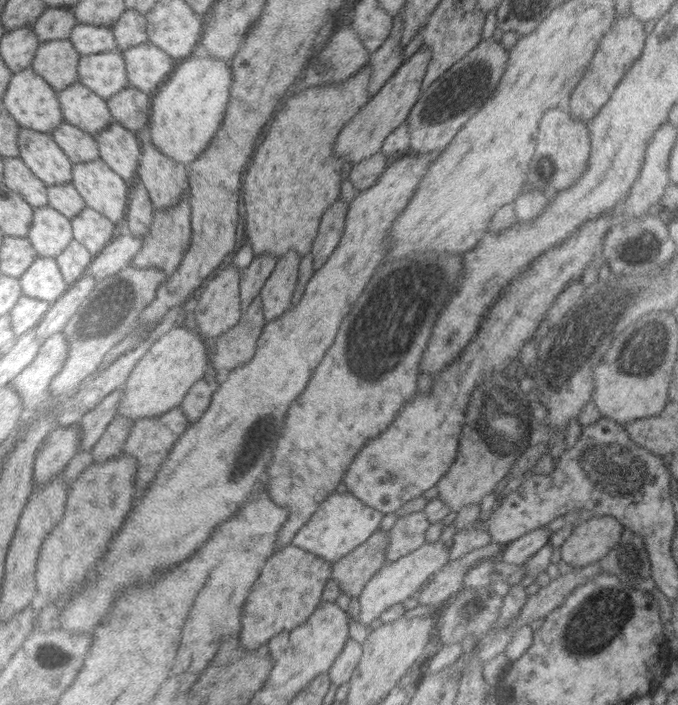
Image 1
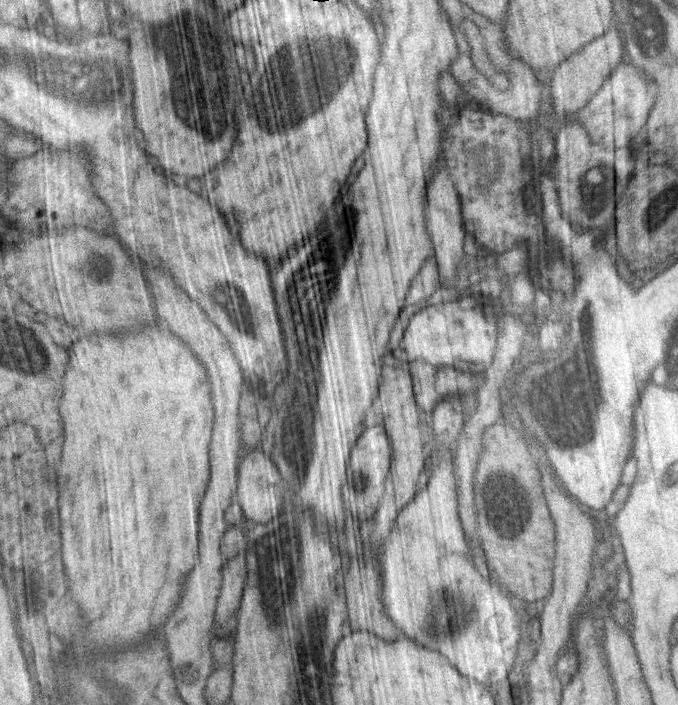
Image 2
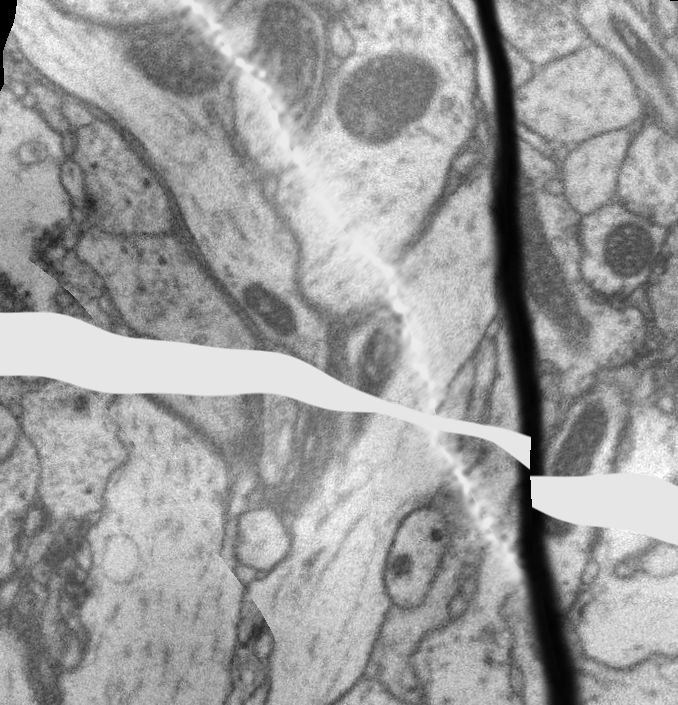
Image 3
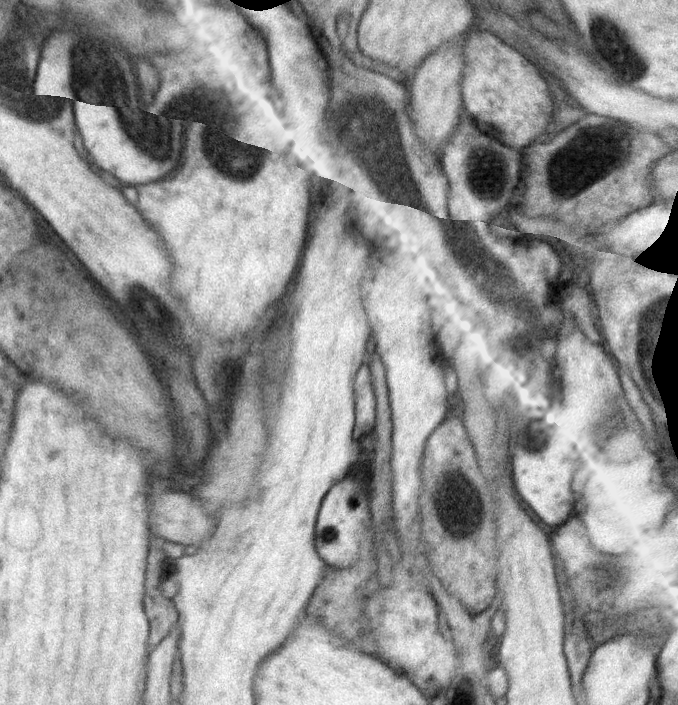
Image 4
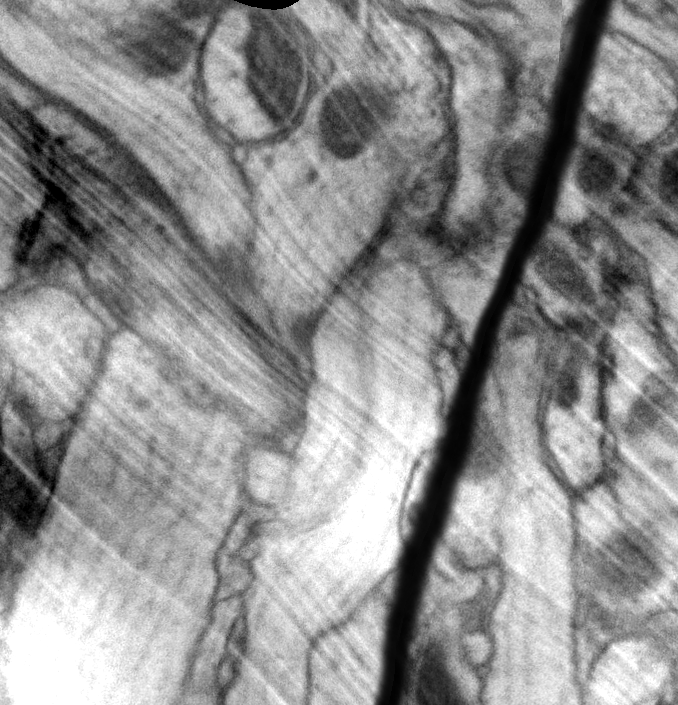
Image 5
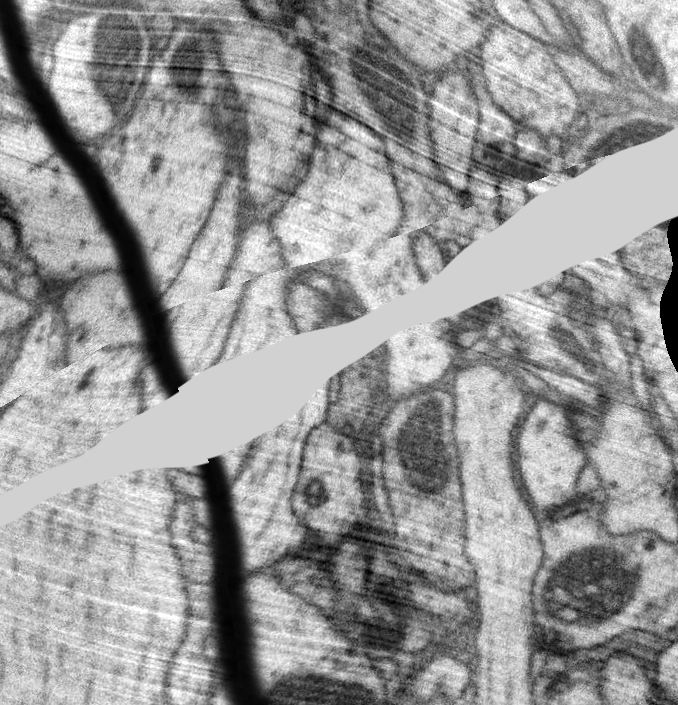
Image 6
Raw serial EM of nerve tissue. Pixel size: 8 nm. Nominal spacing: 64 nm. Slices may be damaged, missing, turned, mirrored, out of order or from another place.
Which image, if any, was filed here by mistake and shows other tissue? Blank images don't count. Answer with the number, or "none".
1

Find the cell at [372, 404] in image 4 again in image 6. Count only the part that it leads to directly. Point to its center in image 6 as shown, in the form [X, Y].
[305, 304]

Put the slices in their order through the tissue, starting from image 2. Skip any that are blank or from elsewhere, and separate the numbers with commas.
2, 3, 4, 5, 6

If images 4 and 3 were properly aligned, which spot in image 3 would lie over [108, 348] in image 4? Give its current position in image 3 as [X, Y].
[221, 330]

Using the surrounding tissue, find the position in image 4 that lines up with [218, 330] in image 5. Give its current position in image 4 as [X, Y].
[126, 373]

